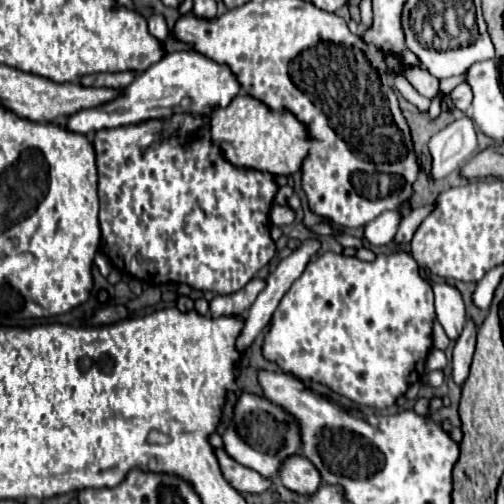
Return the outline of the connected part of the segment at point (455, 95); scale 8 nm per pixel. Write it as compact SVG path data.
M463 82L463 84L459 84L457 88L453 88L453 92L451 92L451 96L449 96L449 102L451 102L451 106L455 106L457 110L467 110L469 108L469 104L471 104L471 98L473 98L473 94L469 92L469 86Z

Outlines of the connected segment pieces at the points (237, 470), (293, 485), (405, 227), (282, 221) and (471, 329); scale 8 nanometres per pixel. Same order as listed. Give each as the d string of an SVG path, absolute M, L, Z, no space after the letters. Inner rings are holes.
M215 450L215 456L219 460L223 476L227 478L227 482L235 490L239 490L239 492L265 492L271 486L271 478L265 478L259 472L239 464L225 450Z
M293 454L281 464L279 480L285 488L297 494L313 494L321 482L321 476L317 476L317 470L313 468L313 464L309 464L309 460Z
M435 204L425 205L410 212L403 217L395 235L395 244L409 243L421 222L433 211Z
M277 204L273 206L273 212L271 212L271 222L275 226L285 226L285 224L293 224L295 220L295 210L291 210L287 204Z
M467 318L465 328L453 348L453 380L457 384L463 384L469 374L469 364L471 364L473 350L475 350L475 336L477 336L477 326L473 318Z

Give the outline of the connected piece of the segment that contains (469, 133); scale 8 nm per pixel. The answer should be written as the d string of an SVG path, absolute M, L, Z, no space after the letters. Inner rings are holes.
M463 116L443 130L439 130L429 140L431 170L433 180L441 180L453 170L457 170L465 160L469 160L477 150L477 124L473 118Z

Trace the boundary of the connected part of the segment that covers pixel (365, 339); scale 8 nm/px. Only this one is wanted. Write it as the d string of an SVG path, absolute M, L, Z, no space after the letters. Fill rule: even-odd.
M325 252L307 264L305 272L279 302L271 318L271 330L265 336L263 354L297 378L325 384L357 404L381 410L393 406L413 382L421 380L425 358L433 344L433 318L431 284L421 276L411 254L379 254L375 262L363 262L359 258Z

